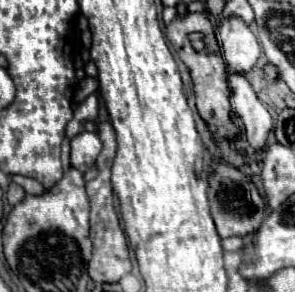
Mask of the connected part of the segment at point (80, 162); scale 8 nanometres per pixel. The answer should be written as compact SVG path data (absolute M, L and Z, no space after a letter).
M83 131L81 135L71 139L71 165L81 173L85 173L95 165L95 159L101 153L101 149L103 149L103 143L99 135Z

